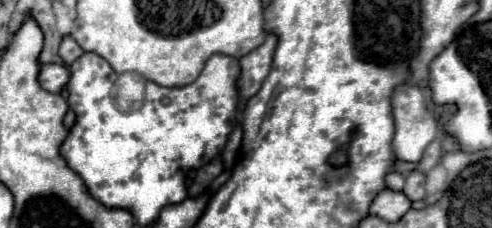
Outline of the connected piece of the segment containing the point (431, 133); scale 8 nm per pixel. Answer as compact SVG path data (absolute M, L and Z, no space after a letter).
M402 84L392 98L396 120L392 146L396 158L402 162L420 162L424 148L440 134L434 114L426 108L424 94L414 90L412 84Z

